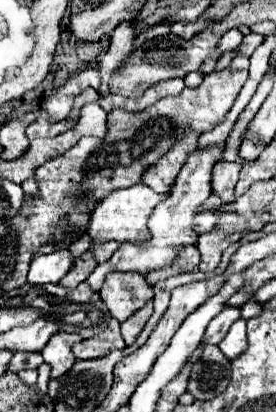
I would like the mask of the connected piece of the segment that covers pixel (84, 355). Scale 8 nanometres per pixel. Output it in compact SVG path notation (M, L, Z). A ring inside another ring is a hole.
M111 319L109 327L105 331L101 331L99 335L95 335L91 339L75 343L73 353L77 359L97 359L97 357L107 355L113 349L123 349L123 347L125 347L125 343L119 333L119 321Z

